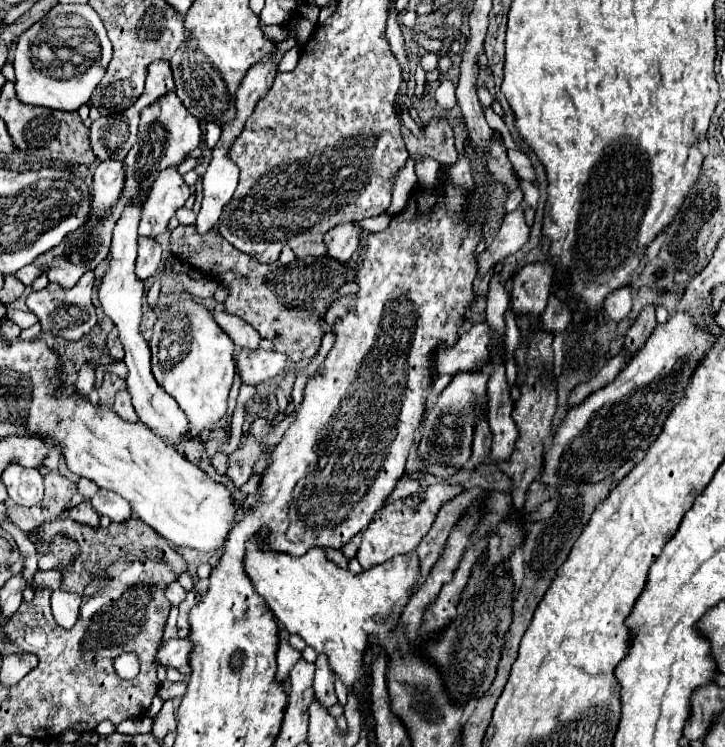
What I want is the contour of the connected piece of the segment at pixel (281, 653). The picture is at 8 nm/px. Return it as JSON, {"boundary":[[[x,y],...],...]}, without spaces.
{"boundary":[[[280,631],[280,645],[278,645],[278,673],[276,673],[276,681],[280,685],[288,683],[290,677],[290,669],[296,665],[296,661],[302,657],[302,653],[298,649],[294,649],[290,645],[290,641],[282,641],[282,635],[286,637],[286,631]]]}

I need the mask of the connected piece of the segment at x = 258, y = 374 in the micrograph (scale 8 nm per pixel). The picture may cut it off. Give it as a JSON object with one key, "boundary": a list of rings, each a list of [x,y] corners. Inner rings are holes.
{"boundary":[[[236,351],[236,367],[240,369],[242,383],[246,385],[258,385],[282,375],[286,369],[286,361],[288,359],[284,357],[284,353],[278,351]]]}

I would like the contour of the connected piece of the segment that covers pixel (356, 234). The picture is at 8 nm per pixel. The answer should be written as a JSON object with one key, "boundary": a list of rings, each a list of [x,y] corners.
{"boundary":[[[348,221],[348,223],[342,223],[334,229],[330,229],[326,233],[328,255],[342,261],[342,263],[348,263],[352,259],[354,251],[362,243],[362,233],[364,231],[358,227],[356,221]]]}

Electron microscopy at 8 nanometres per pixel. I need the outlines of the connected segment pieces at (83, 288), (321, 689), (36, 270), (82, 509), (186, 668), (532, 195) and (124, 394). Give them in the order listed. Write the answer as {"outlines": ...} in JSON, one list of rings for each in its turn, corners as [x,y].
{"outlines":[[[[94,271],[84,273],[72,289],[62,289],[58,283],[50,283],[42,291],[32,291],[26,299],[26,305],[38,317],[38,323],[42,325],[44,333],[56,331],[56,335],[66,335],[70,331],[72,339],[86,335],[96,325],[96,307],[92,303],[92,293],[94,293]]],[[[318,655],[316,659],[316,675],[314,675],[314,693],[322,701],[324,707],[332,707],[338,703],[334,693],[334,673],[330,673],[330,665],[326,657]]],[[[30,263],[30,265],[24,265],[22,269],[18,269],[18,273],[14,273],[14,277],[18,277],[18,281],[22,281],[26,287],[30,287],[32,281],[44,273],[44,269],[46,267],[38,267],[38,265]]],[[[80,503],[76,507],[70,509],[70,517],[78,523],[84,523],[84,525],[90,525],[90,527],[100,527],[100,515],[94,511],[94,507],[90,503]]],[[[172,639],[162,645],[158,651],[158,659],[162,665],[176,667],[180,673],[190,675],[190,653],[194,649],[194,643],[190,639]]],[[[520,179],[520,189],[522,189],[522,193],[524,193],[524,201],[534,209],[536,203],[538,203],[538,189],[536,189],[536,185],[534,185],[532,181]]],[[[120,391],[120,393],[116,395],[116,401],[114,401],[112,409],[114,409],[114,413],[118,413],[118,417],[122,417],[124,421],[130,421],[130,423],[136,423],[136,421],[138,421],[138,415],[136,415],[132,403],[130,403],[128,391]]]]}

